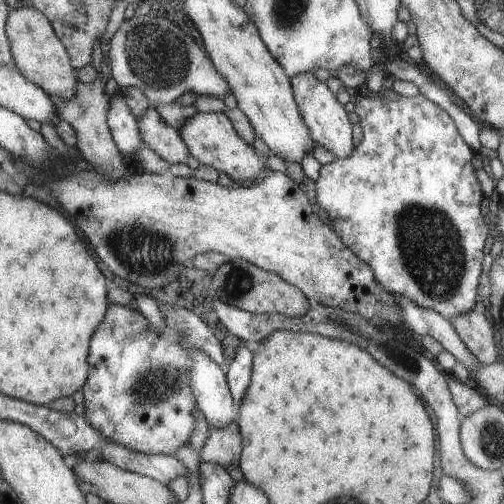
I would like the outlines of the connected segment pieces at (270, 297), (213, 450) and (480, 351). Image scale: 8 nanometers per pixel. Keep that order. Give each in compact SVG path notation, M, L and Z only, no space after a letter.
M231 259L219 266L211 276L210 284L213 284L215 298L249 314L278 313L287 317L299 317L308 310L307 297L297 287L284 282L280 275L262 270L247 260Z
M234 420L223 428L208 426L208 435L198 454L203 462L227 467L237 465L240 451L241 436Z
M469 310L459 316L451 316L448 321L465 348L475 356L480 364L496 363L496 338L493 336L489 318L483 310Z

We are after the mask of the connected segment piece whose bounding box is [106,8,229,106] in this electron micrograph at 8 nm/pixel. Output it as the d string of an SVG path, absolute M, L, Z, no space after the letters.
M144 8L138 10L133 18L125 18L111 40L110 50L106 58L112 69L112 77L119 86L134 87L141 90L141 93L152 105L172 102L184 92L223 99L228 91L228 82L225 82L225 79L217 74L216 68L213 68L212 62L209 62L210 58L207 58L208 54L205 54L187 34L183 34L169 20L150 16Z

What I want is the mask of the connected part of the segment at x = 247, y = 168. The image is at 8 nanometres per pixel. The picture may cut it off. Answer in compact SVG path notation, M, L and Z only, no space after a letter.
M196 110L191 118L183 122L183 126L177 130L179 137L184 140L189 155L197 159L200 165L211 166L217 172L222 172L235 182L254 180L259 183L265 176L272 174L265 168L265 161L261 153L245 143L237 134L235 128L231 128L231 122L223 112L199 112Z

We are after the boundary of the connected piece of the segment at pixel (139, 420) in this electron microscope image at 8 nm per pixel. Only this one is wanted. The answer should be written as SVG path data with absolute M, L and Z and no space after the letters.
M111 304L105 320L91 338L88 360L93 374L89 374L89 382L85 382L78 398L83 404L89 424L93 424L101 436L111 438L133 452L162 456L171 456L177 448L188 444L189 436L195 428L195 416L191 414L191 408L196 407L193 393L189 390L187 374L191 362L183 346L177 346L167 330L166 333L157 334L133 308Z

